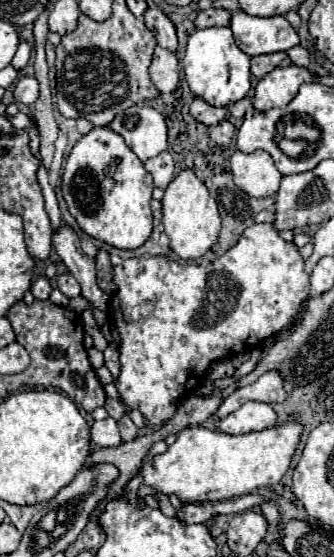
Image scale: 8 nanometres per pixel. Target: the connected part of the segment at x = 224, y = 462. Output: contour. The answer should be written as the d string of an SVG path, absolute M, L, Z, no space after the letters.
M295 419L275 429L229 435L204 427L183 429L165 453L149 457L143 467L143 483L155 491L155 499L161 495L177 495L183 503L207 503L247 495L259 487L275 485L287 473L291 457L301 437L301 423Z

